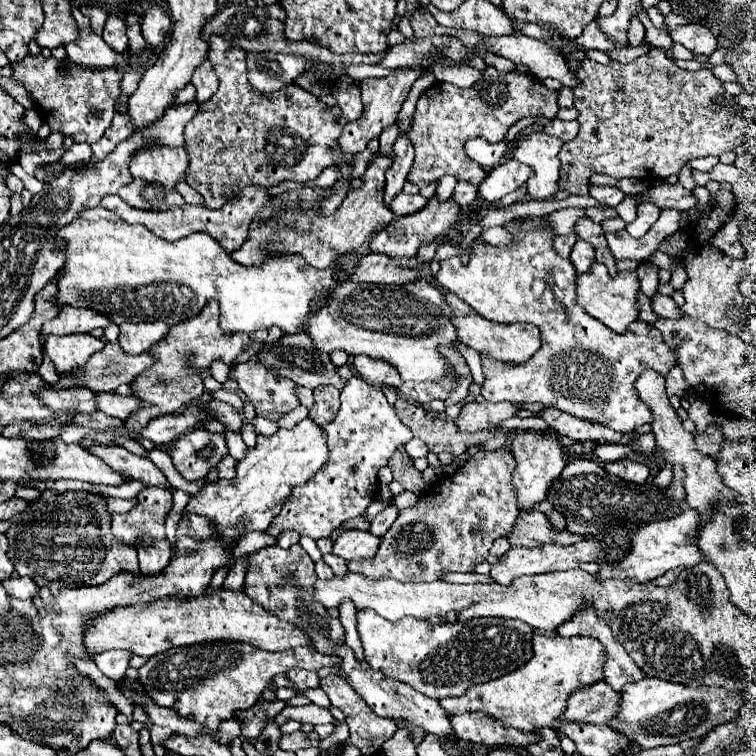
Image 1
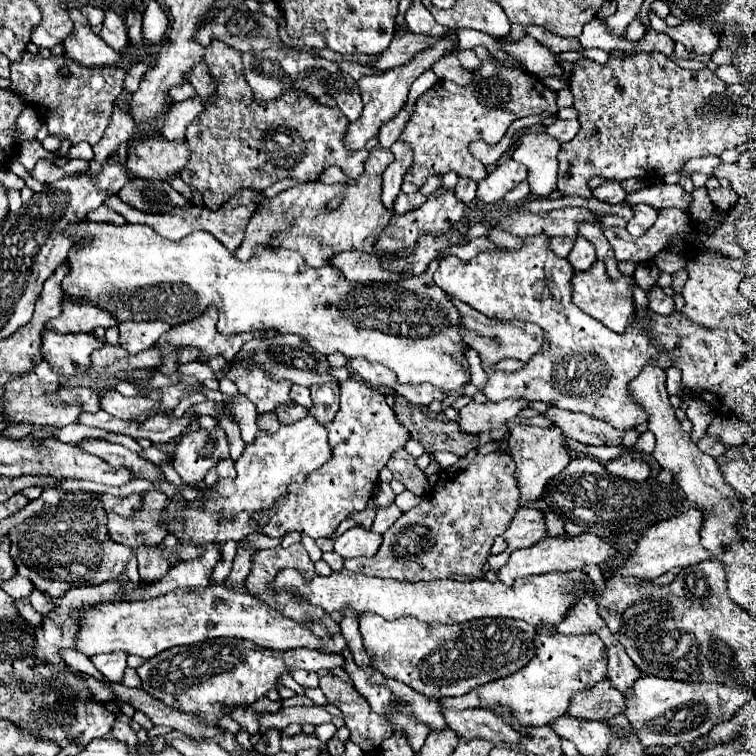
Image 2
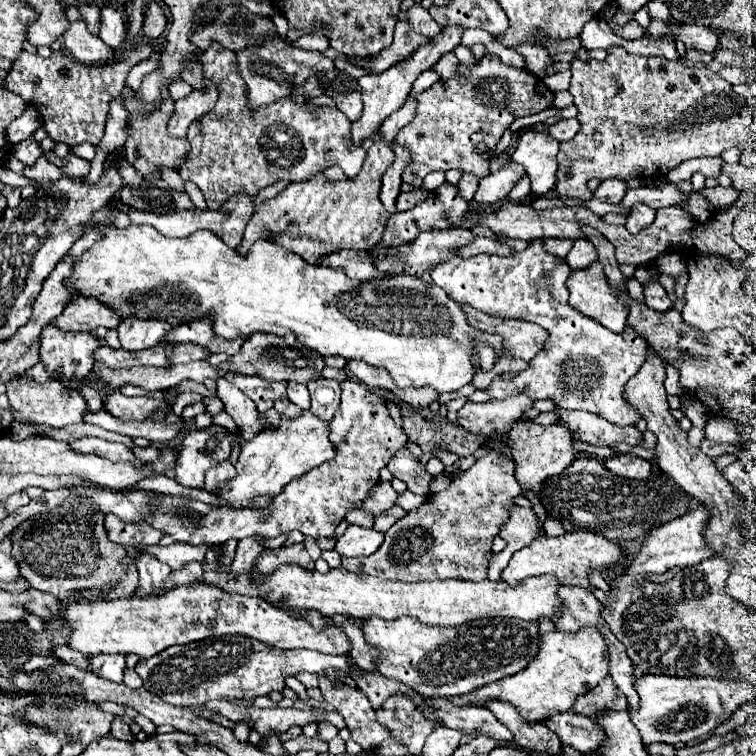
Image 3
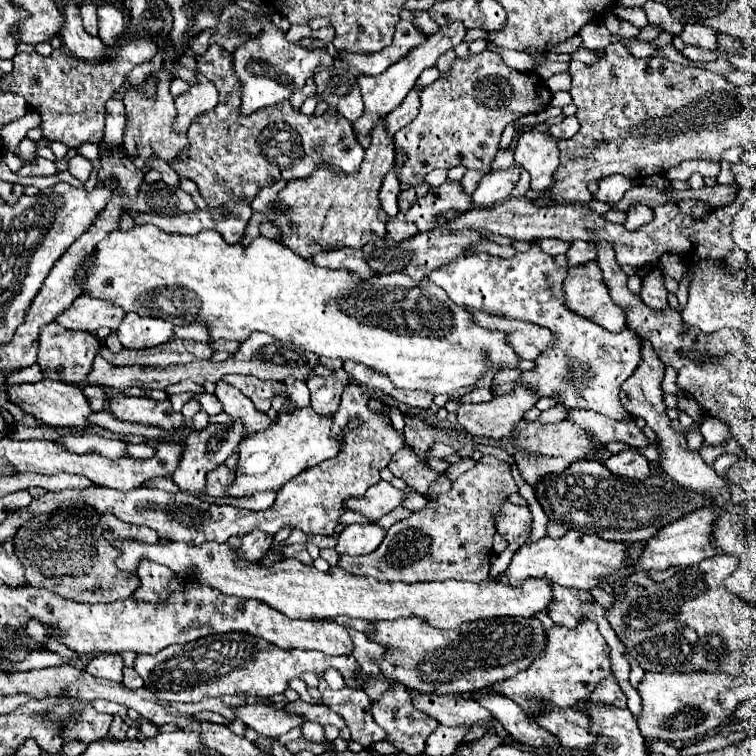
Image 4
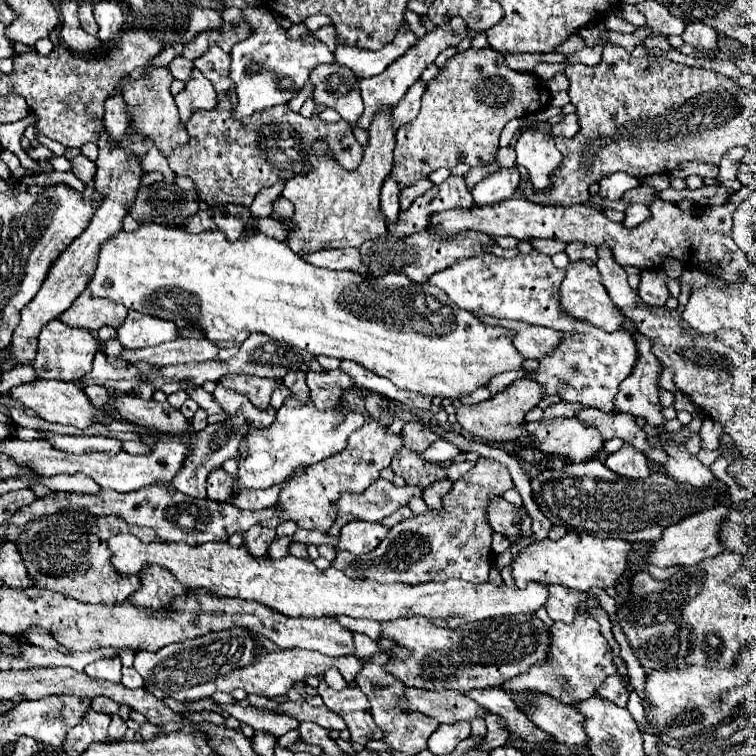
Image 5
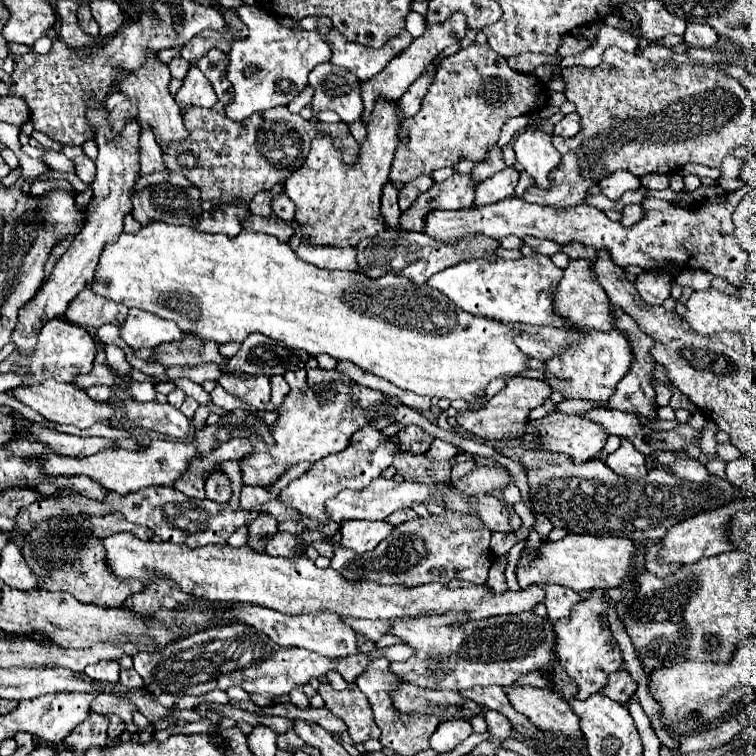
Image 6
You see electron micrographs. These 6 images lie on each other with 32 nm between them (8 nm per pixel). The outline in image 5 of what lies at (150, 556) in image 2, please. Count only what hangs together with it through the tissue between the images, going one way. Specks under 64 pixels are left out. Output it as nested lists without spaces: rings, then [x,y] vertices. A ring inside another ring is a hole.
[[[144,566],[140,572],[142,586],[128,598],[135,606],[156,608],[156,604],[164,604],[164,600],[172,600],[172,596],[180,596],[184,586],[160,566]]]

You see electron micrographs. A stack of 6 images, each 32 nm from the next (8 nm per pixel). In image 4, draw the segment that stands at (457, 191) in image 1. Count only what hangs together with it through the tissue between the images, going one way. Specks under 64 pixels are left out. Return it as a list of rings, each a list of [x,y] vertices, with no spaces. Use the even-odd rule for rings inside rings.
[[[466,172],[464,176],[462,176],[462,180],[460,180],[460,184],[462,184],[462,190],[468,194],[468,196],[472,196],[472,192],[476,190],[476,186],[478,186],[478,182],[480,182],[480,172]]]

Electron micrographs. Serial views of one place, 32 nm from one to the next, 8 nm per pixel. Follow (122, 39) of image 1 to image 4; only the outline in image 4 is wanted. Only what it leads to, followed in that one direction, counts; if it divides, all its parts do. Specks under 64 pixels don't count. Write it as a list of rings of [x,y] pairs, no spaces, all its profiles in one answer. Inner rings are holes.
[[[102,4],[98,6],[98,24],[100,24],[100,40],[108,46],[116,46],[118,40],[126,34],[122,12],[116,6]]]

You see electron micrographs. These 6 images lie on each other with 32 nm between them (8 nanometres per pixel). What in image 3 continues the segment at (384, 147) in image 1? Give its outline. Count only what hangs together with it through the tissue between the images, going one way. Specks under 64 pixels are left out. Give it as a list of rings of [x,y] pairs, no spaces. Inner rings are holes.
[[[408,98],[406,104],[404,104],[396,114],[392,114],[392,116],[380,126],[380,136],[382,136],[382,140],[384,140],[388,146],[394,144],[396,134],[410,122],[412,114],[416,114],[416,98],[414,98],[414,100]]]

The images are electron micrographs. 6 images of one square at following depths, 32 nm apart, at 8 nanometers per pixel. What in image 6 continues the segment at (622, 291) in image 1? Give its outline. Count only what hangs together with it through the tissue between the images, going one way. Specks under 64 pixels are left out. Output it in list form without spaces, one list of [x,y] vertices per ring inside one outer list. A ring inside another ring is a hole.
[[[570,260],[570,264],[566,266],[564,278],[556,290],[556,312],[560,312],[560,316],[566,316],[566,320],[572,320],[572,324],[580,324],[586,328],[596,328],[602,332],[612,332],[616,328],[610,298],[606,296],[604,288],[600,288],[592,264],[586,260]]]

